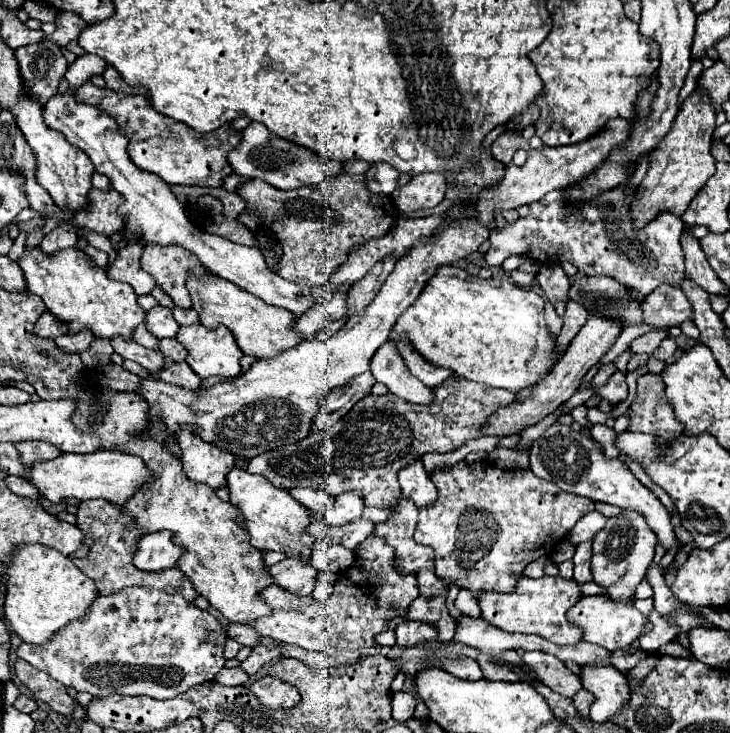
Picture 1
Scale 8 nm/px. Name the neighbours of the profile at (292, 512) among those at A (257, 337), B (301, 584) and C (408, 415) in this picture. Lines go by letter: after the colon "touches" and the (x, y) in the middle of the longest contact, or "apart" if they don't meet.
A: apart
B: touches (299, 556)
C: touches (265, 479)

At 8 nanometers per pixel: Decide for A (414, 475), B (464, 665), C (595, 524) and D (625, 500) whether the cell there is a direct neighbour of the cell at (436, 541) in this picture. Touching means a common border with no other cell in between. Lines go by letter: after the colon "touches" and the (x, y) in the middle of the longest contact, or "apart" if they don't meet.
A: touches (436, 493)
B: apart
C: touches (577, 521)
D: touches (559, 487)

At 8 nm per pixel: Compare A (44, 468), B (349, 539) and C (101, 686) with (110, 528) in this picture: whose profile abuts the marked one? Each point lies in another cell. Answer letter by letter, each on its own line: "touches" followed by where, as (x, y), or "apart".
A: touches (101, 498)
B: apart
C: touches (150, 587)

